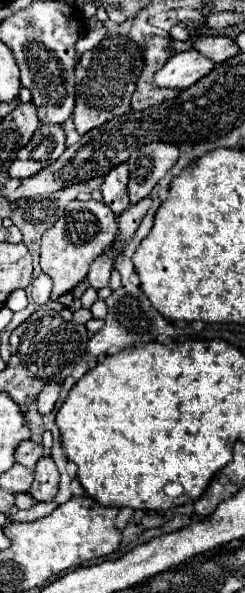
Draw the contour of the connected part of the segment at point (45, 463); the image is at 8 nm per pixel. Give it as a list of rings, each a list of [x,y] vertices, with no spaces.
[[[42,456],[36,464],[34,470],[34,482],[32,488],[28,490],[28,494],[36,500],[36,502],[48,502],[56,496],[58,492],[58,468],[54,464],[54,460],[50,456]]]

